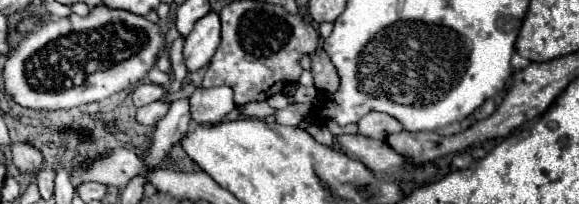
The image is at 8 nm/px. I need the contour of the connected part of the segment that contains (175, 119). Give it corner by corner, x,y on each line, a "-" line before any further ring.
187,96
177,98
171,104
171,110
167,112
167,116
161,118
161,122
157,122
157,128
153,134
153,144
151,144
149,156
145,160
145,164
149,168
159,166
161,158
165,158
169,154
169,150
179,144
183,134
189,130
189,122
191,122
189,98

